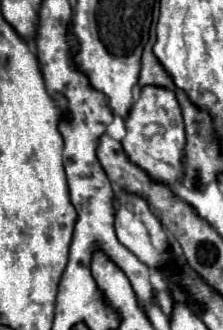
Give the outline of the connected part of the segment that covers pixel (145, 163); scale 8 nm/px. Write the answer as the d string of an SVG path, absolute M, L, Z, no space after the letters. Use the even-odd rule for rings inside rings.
M146 86L140 92L140 98L134 102L128 118L126 118L126 138L122 140L124 152L128 154L130 162L142 168L150 180L158 184L166 184L172 192L178 184L178 176L184 174L184 148L186 148L186 132L184 132L184 120L178 108L178 102L174 98L174 92ZM148 124L160 124L164 128L164 134L154 134L150 138L144 136L142 128Z

